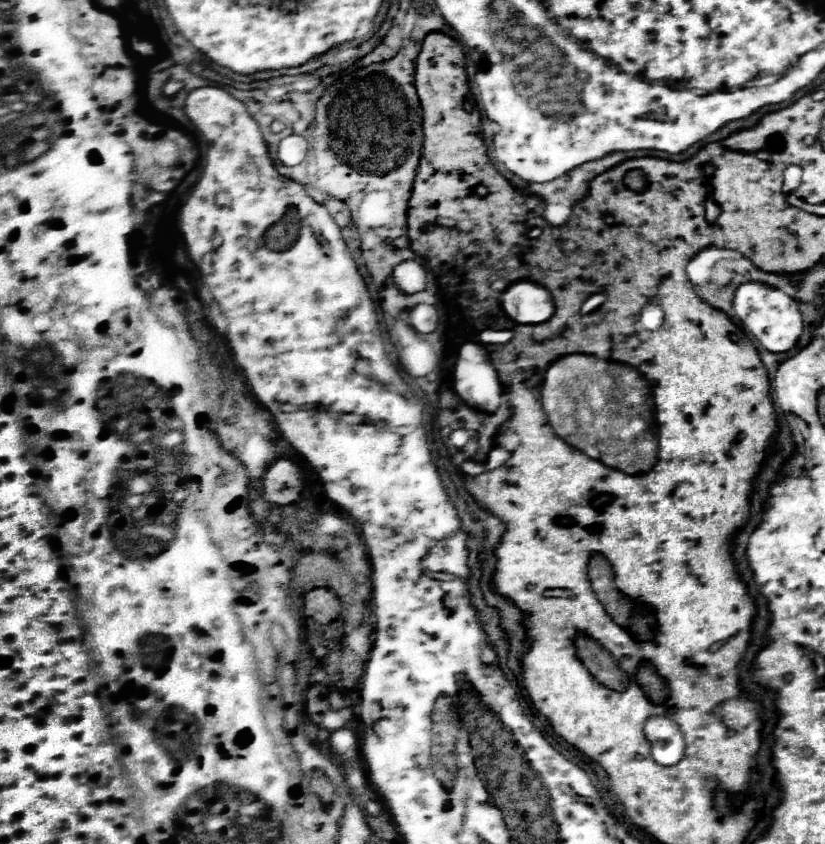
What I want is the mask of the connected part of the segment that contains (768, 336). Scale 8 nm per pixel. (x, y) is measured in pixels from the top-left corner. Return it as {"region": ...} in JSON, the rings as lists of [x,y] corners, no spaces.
{"region":[[[748,281],[738,285],[734,291],[732,309],[736,319],[758,339],[762,347],[766,347],[772,353],[790,351],[796,345],[804,327],[796,299],[786,295],[782,289],[776,289],[760,281]]]}

